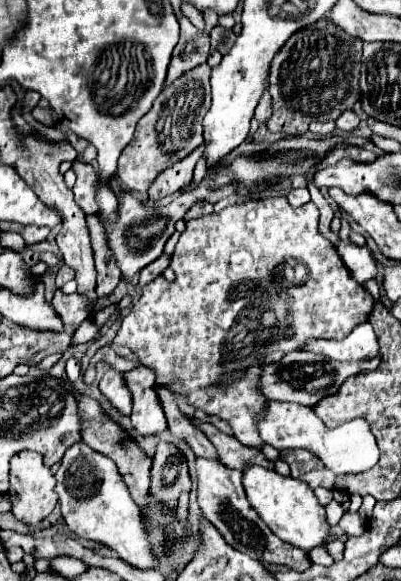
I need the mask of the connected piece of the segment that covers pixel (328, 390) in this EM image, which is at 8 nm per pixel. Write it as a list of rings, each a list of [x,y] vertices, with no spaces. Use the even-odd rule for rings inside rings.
[[[292,351],[292,353],[286,353],[276,363],[262,365],[262,371],[260,371],[260,377],[258,377],[258,389],[268,399],[292,401],[292,403],[300,403],[300,405],[312,407],[322,397],[336,393],[346,377],[350,377],[354,373],[360,373],[360,371],[376,369],[378,363],[380,363],[380,357],[370,359],[370,361],[360,361],[360,363],[340,363],[340,361],[332,361],[328,357],[318,357],[314,353]]]

